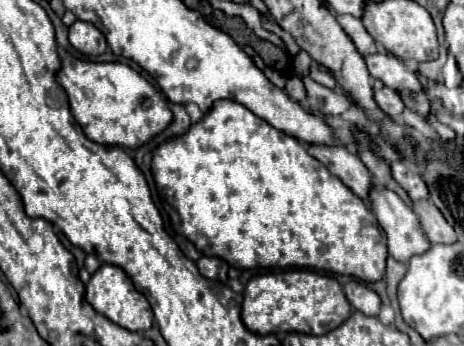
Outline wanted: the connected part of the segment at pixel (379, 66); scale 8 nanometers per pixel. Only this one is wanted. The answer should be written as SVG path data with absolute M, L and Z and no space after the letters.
M367 55L365 57L367 71L373 79L381 79L389 89L395 89L399 93L407 91L421 91L423 85L419 81L417 73L409 73L397 59L389 55Z

